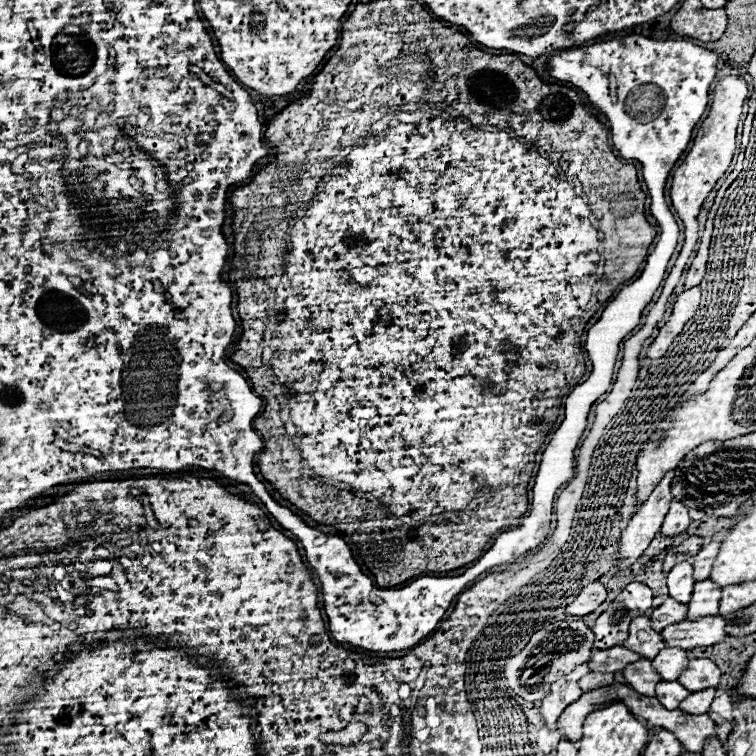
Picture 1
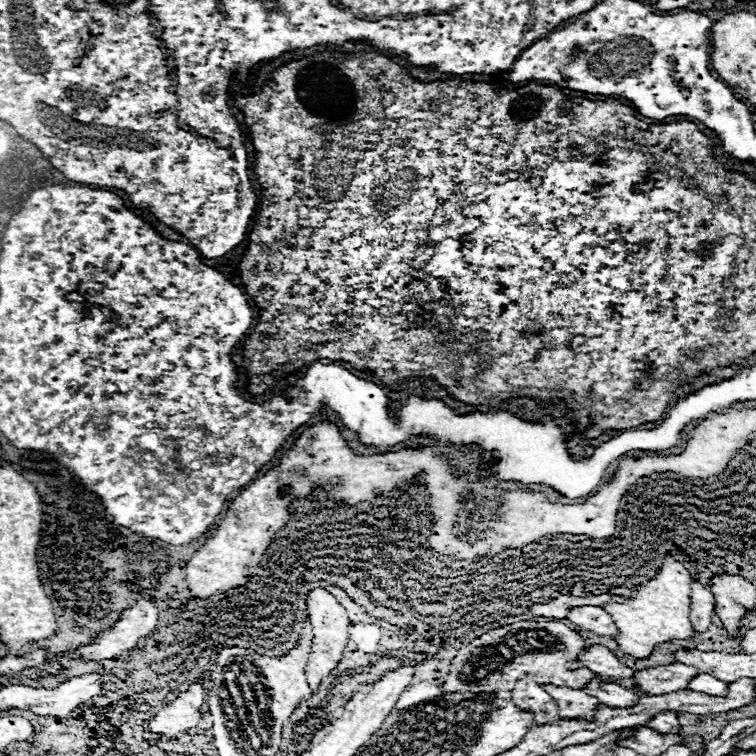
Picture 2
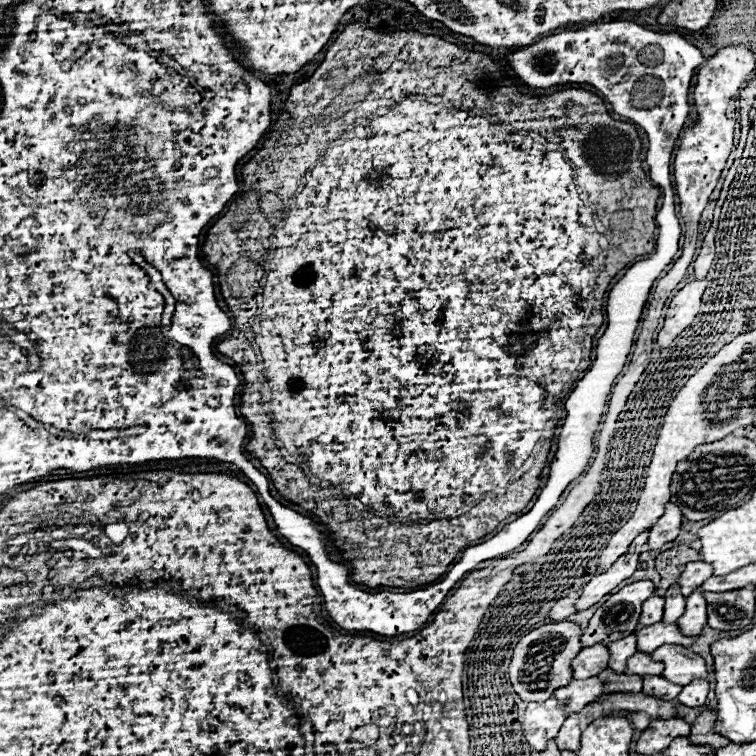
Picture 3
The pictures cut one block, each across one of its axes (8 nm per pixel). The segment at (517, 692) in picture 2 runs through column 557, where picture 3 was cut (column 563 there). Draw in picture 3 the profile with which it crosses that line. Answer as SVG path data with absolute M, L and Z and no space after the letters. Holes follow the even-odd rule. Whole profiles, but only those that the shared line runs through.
M550 696L546 702L530 702L524 712L524 738L530 742L532 750L544 752L548 740L554 740L562 722L568 718L566 708L558 704L554 696Z

